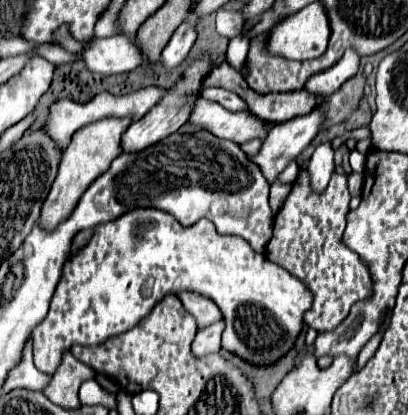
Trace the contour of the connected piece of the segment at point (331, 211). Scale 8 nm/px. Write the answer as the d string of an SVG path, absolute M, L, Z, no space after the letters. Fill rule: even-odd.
M303 169L281 211L275 215L275 231L267 245L267 257L301 279L313 293L313 305L305 311L305 325L315 327L318 333L335 329L349 315L351 305L369 299L373 291L369 267L343 243L349 201L351 195L345 175L333 173L329 187L323 193L313 193L309 175ZM323 263L327 263L327 268L323 268Z

